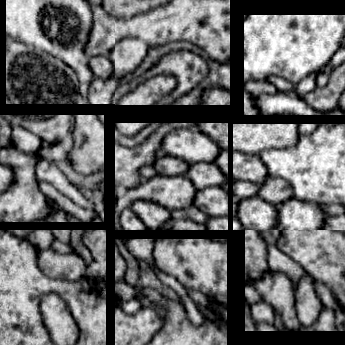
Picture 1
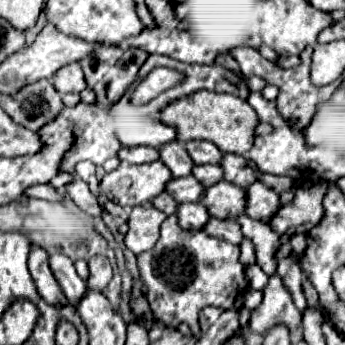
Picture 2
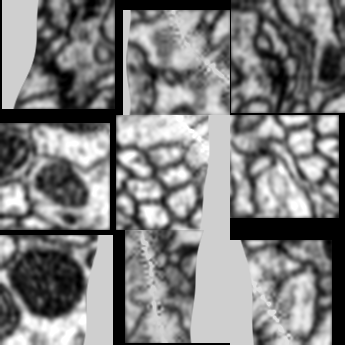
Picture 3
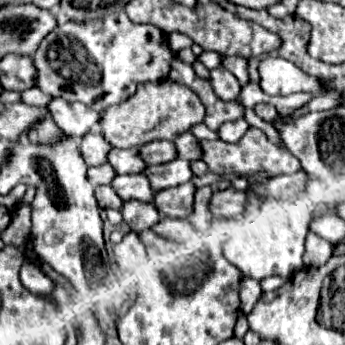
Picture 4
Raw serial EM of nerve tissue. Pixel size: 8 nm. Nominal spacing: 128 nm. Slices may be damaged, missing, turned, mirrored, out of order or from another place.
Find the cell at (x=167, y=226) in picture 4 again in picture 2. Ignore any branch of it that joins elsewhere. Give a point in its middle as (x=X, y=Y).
(x=230, y=231)

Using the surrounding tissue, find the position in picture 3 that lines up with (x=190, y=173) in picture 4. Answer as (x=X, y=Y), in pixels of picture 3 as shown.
(x=184, y=173)

